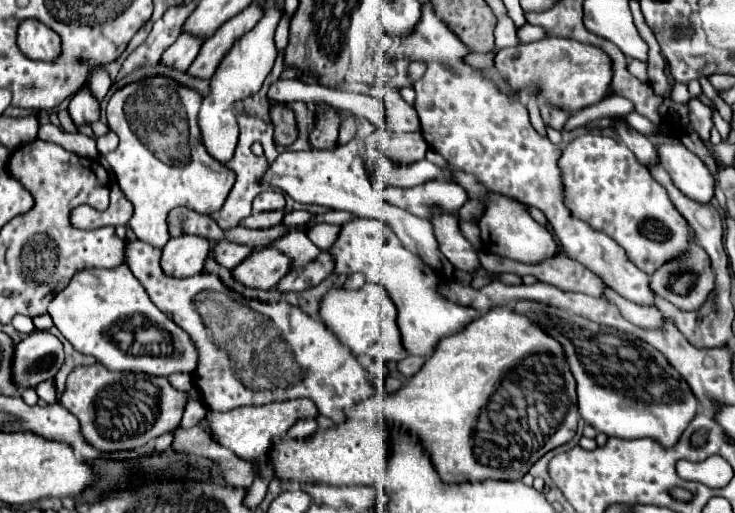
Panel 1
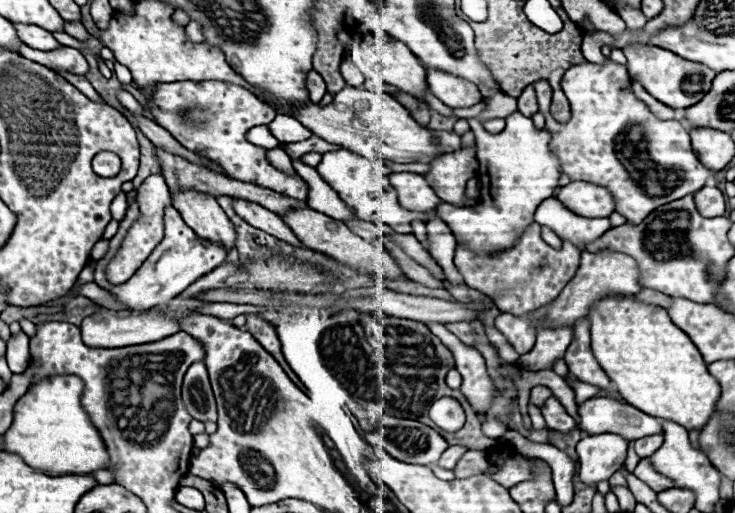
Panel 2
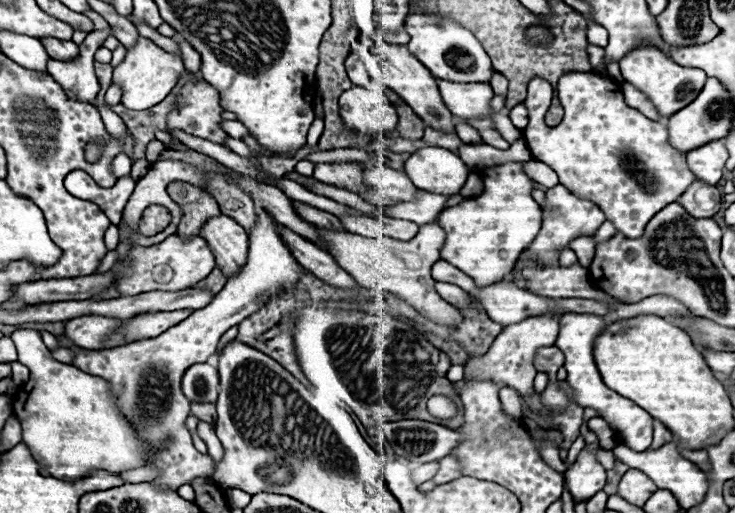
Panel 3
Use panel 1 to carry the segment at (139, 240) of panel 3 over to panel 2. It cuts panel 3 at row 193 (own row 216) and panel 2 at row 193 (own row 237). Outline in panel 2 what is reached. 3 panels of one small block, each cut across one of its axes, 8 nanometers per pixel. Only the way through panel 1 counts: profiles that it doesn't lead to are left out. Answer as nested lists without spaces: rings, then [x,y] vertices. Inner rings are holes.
[[[152,174],[136,188],[136,202],[138,202],[138,208],[140,208],[140,218],[130,228],[130,232],[128,232],[124,244],[122,244],[122,250],[118,250],[118,254],[114,256],[114,260],[110,262],[110,266],[106,270],[106,276],[112,284],[126,282],[134,274],[134,270],[138,270],[140,264],[150,256],[150,252],[156,248],[156,244],[160,244],[160,240],[164,236],[164,208],[172,206],[170,194],[168,194],[168,190],[164,190],[164,186],[166,186],[164,176],[162,174]],[[112,266],[118,272],[112,272]],[[112,274],[114,274],[114,278],[112,278]]]

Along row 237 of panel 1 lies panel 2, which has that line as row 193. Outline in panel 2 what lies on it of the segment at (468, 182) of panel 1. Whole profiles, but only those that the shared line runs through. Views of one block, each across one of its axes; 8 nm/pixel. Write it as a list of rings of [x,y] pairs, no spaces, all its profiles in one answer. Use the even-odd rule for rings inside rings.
[[[512,112],[510,116],[506,116],[506,128],[496,136],[488,134],[476,118],[468,118],[468,122],[476,136],[476,158],[480,164],[478,176],[482,176],[480,178],[482,180],[480,202],[472,208],[456,208],[450,204],[440,204],[436,208],[436,214],[450,226],[458,244],[466,244],[466,248],[470,248],[472,252],[482,252],[482,254],[502,252],[502,250],[518,244],[518,236],[522,236],[522,232],[530,224],[534,224],[536,208],[540,206],[542,200],[550,198],[554,194],[554,188],[558,186],[560,166],[558,166],[558,160],[554,158],[554,154],[548,150],[550,132],[546,128],[536,130],[532,124],[532,118],[526,118],[520,112]]]

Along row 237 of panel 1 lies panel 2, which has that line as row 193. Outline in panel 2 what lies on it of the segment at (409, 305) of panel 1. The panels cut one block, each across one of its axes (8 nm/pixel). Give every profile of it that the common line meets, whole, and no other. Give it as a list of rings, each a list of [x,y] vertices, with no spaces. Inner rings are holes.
[[[334,150],[334,152],[324,152],[322,162],[316,166],[318,174],[338,192],[338,196],[356,212],[356,216],[364,222],[382,222],[392,226],[394,232],[398,234],[412,234],[412,220],[422,220],[428,222],[432,218],[430,212],[412,212],[400,206],[396,190],[390,186],[388,176],[390,170],[386,166],[372,166],[366,158],[350,152],[350,150]]]

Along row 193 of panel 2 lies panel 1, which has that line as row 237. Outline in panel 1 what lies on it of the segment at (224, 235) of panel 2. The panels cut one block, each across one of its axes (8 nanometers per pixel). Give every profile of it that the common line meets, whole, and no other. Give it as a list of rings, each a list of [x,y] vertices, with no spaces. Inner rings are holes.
[[[178,236],[170,238],[162,248],[160,268],[166,276],[188,278],[200,274],[206,258],[208,258],[210,242],[200,236]]]

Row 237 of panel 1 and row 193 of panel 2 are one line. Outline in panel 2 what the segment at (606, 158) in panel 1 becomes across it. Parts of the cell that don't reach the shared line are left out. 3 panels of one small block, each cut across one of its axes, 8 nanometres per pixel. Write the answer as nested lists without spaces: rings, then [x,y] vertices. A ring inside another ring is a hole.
[[[606,60],[604,64],[586,62],[568,68],[560,82],[572,108],[572,118],[566,124],[558,124],[550,116],[550,84],[538,80],[532,86],[552,134],[550,152],[554,150],[562,174],[572,182],[582,180],[606,188],[614,198],[614,210],[626,218],[626,224],[640,224],[654,208],[698,192],[712,174],[694,156],[684,126],[678,120],[658,120],[632,94],[626,66]]]

